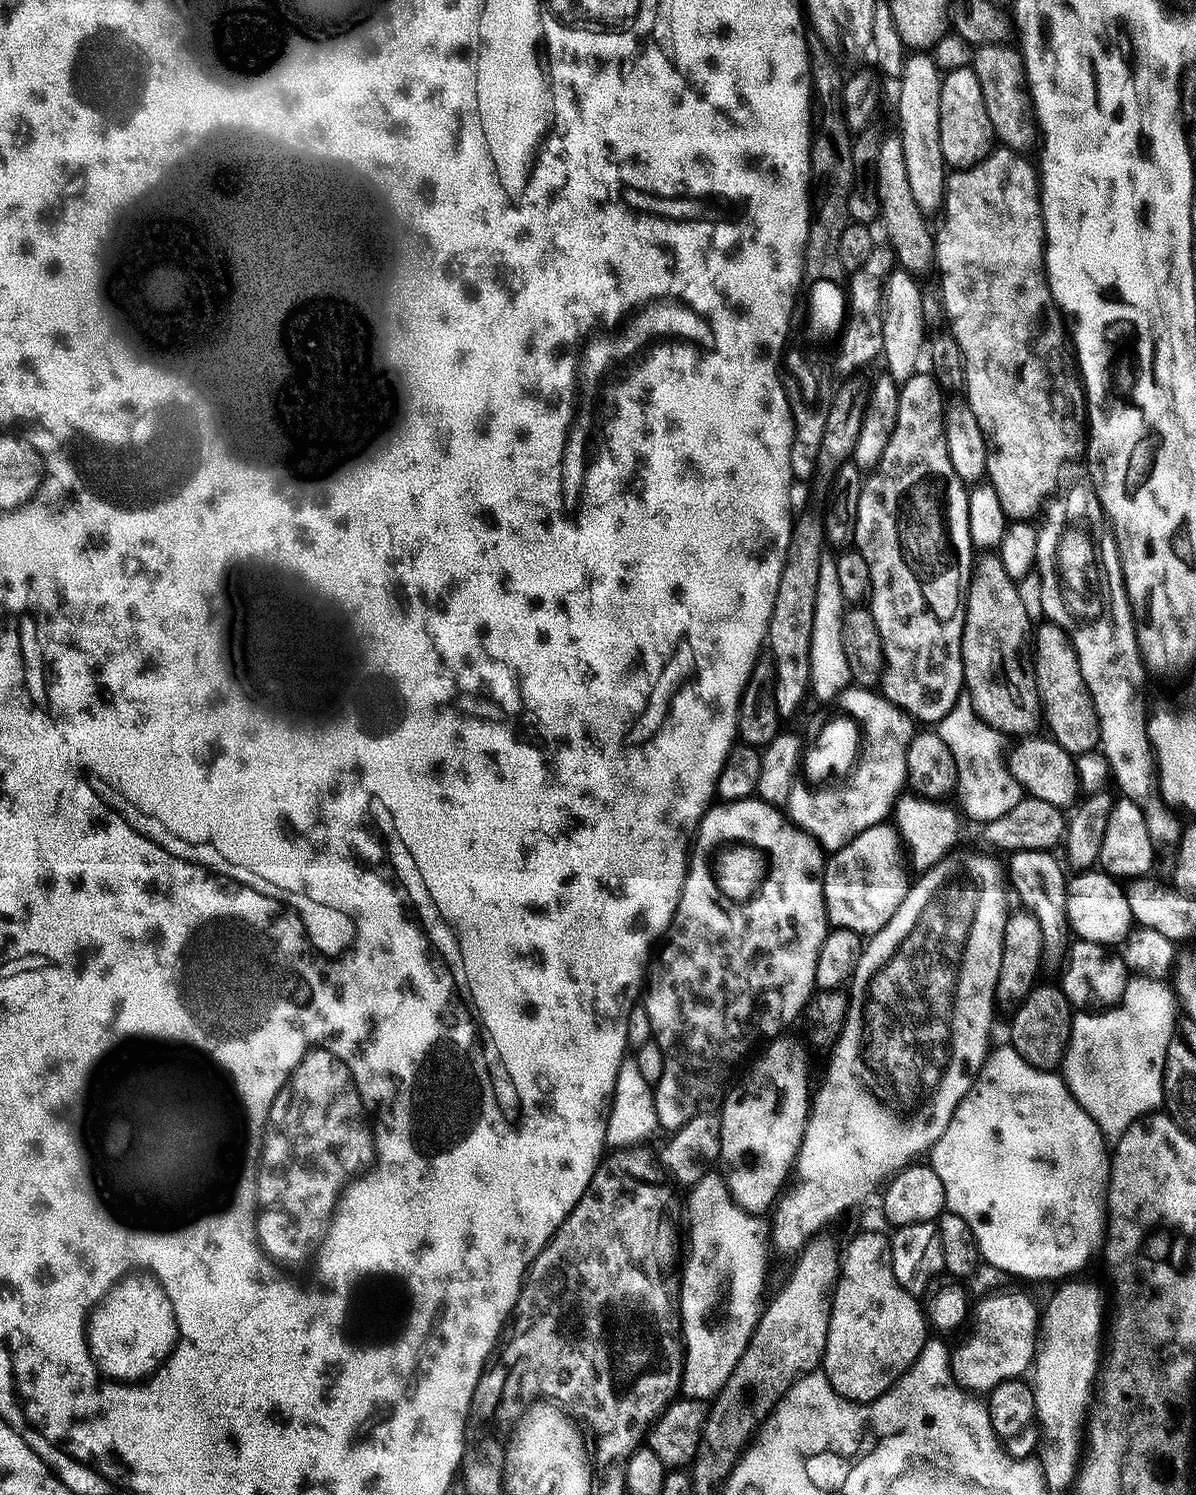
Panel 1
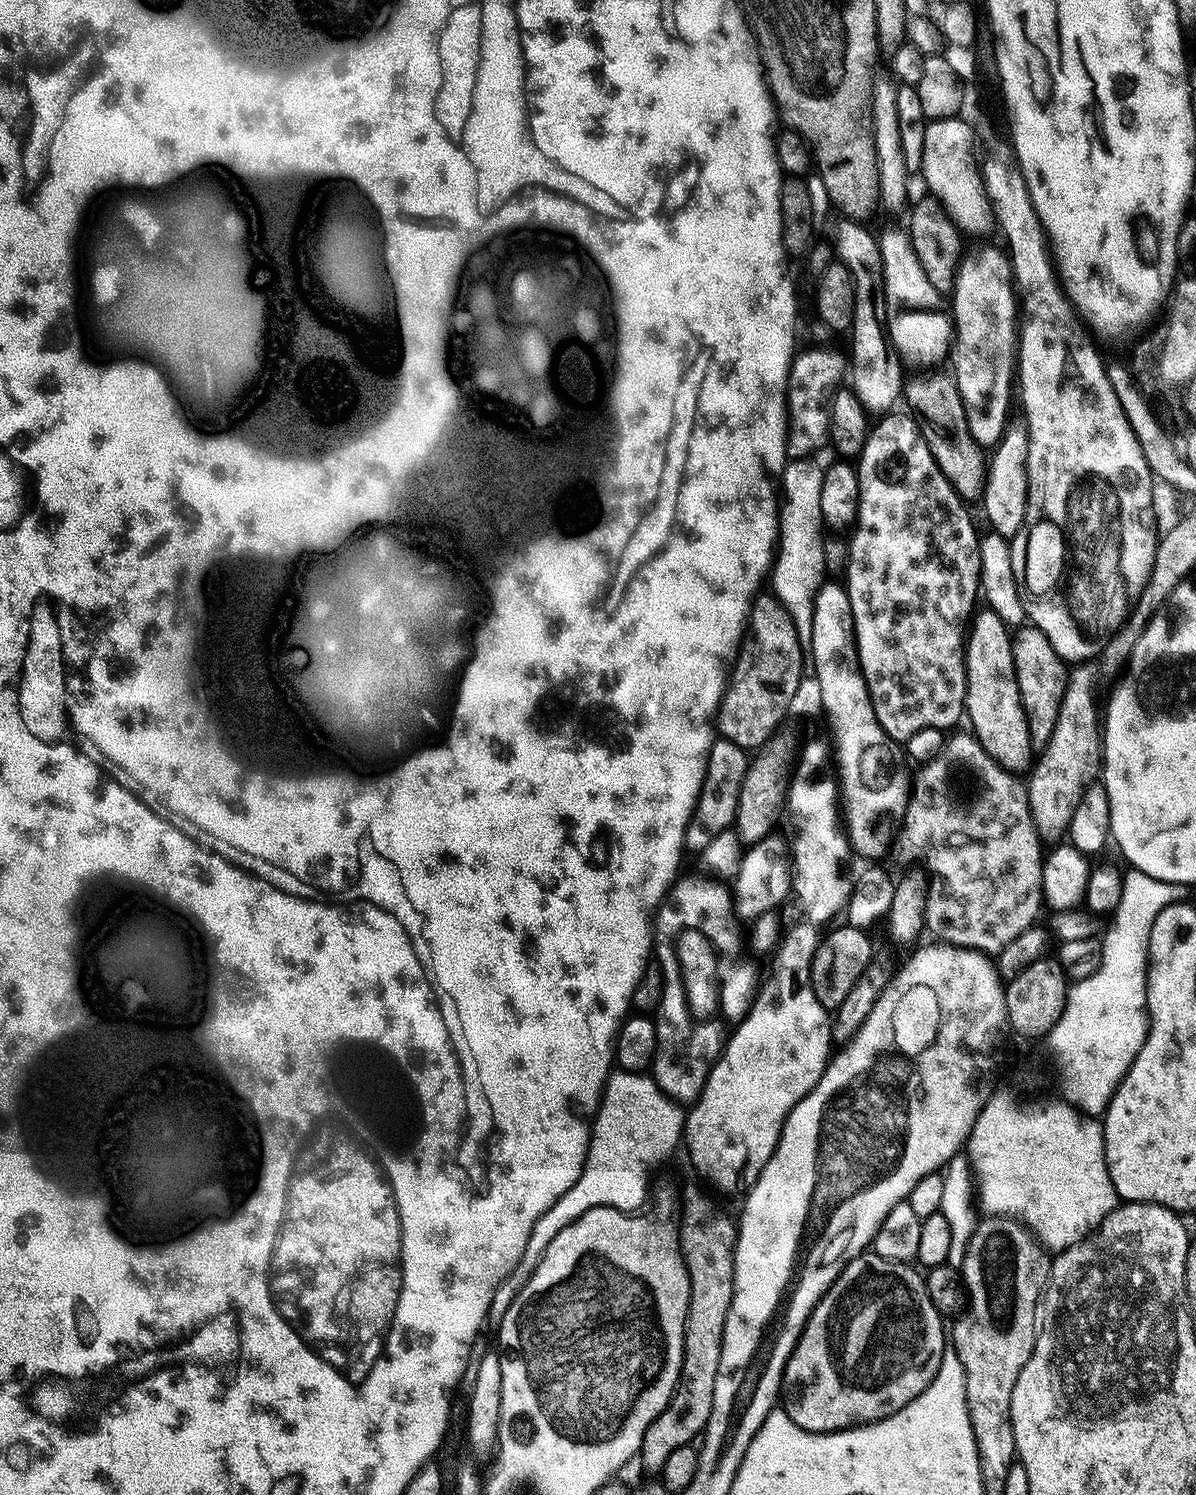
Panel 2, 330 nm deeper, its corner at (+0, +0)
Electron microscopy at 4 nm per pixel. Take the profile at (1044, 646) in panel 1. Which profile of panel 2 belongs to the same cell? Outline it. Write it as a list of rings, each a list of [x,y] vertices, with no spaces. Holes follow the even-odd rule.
[[[1020,626],[1012,636],[1014,670],[1020,691],[1020,705],[1026,714],[1026,726],[1030,730],[1033,745],[1043,746],[1054,734],[1062,698],[1068,686],[1069,665],[1050,646],[1050,638],[1035,626]]]

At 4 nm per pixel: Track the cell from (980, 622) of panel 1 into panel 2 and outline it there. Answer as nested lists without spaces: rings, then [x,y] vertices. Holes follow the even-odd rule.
[[[940,374],[929,375],[932,377],[926,380],[909,379],[904,386],[903,399],[905,401],[908,399],[909,406],[916,408],[915,415],[918,417],[922,438],[926,442],[926,446],[930,446],[930,454],[934,454],[934,462],[938,462],[942,474],[946,474],[950,486],[954,486],[954,490],[960,495],[961,500],[965,502],[979,501],[983,497],[984,484],[988,480],[988,460],[985,449],[981,448],[978,442],[974,442],[974,434],[970,434],[970,422],[966,422],[966,410],[960,397],[960,391],[956,388],[955,379],[949,375],[948,377],[936,375]]]

